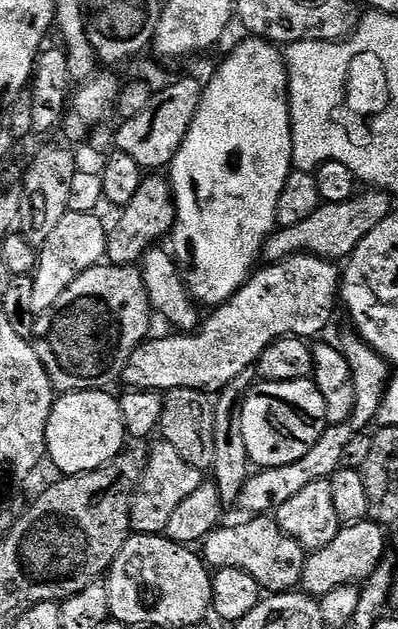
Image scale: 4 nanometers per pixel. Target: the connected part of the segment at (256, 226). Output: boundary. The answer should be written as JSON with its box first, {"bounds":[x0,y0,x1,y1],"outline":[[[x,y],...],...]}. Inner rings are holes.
{"bounds":[168,39,294,306],"outline":[[[242,39],[246,40],[240,41],[215,70],[214,77],[205,81],[196,118],[168,169],[178,215],[172,233],[172,255],[178,262],[186,289],[202,306],[227,304],[250,279],[262,247],[276,230],[276,206],[294,162],[286,57],[268,40]]]}

